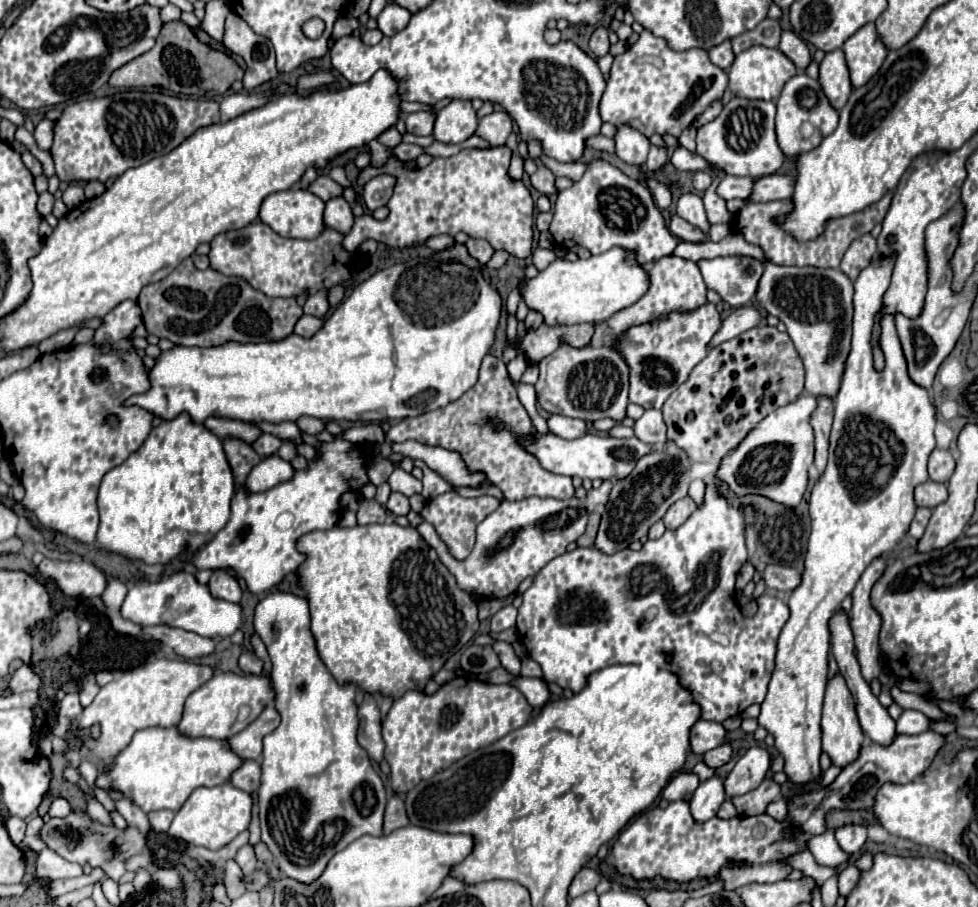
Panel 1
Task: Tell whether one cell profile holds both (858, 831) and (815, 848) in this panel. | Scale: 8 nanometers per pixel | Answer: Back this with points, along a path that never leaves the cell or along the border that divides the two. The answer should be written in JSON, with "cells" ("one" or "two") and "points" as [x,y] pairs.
{"cells":"two","points":[[834,831],[835,838],[837,839],[839,846],[845,852],[848,852],[853,856]]}

